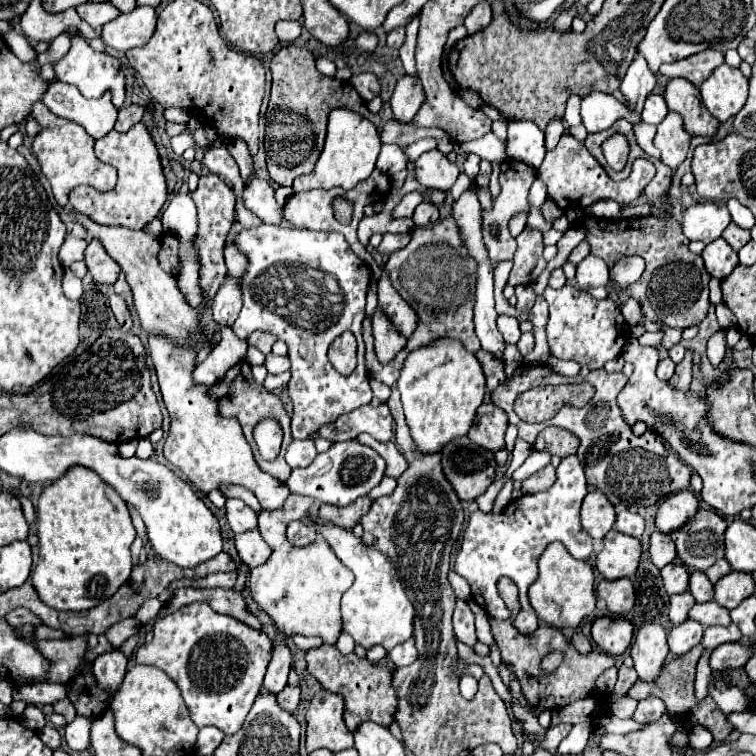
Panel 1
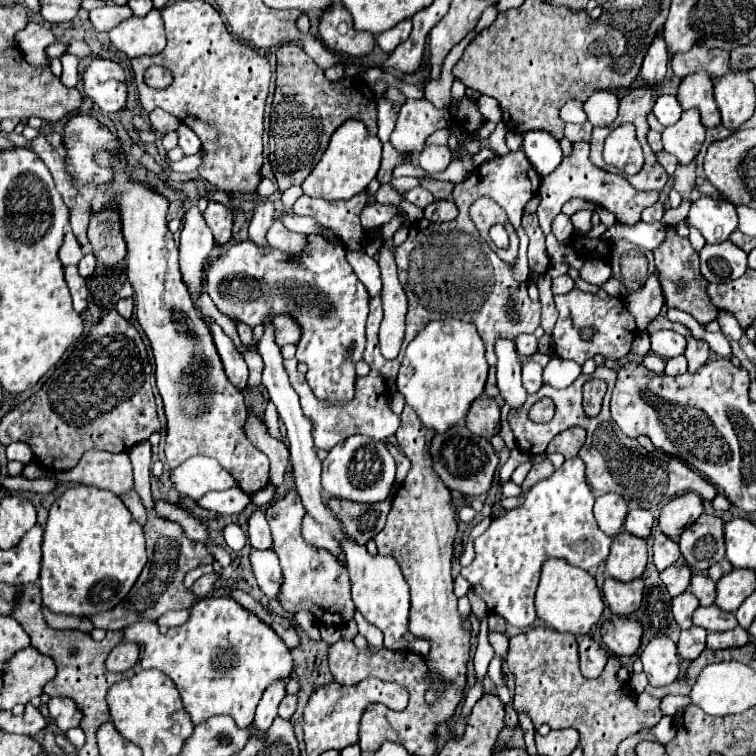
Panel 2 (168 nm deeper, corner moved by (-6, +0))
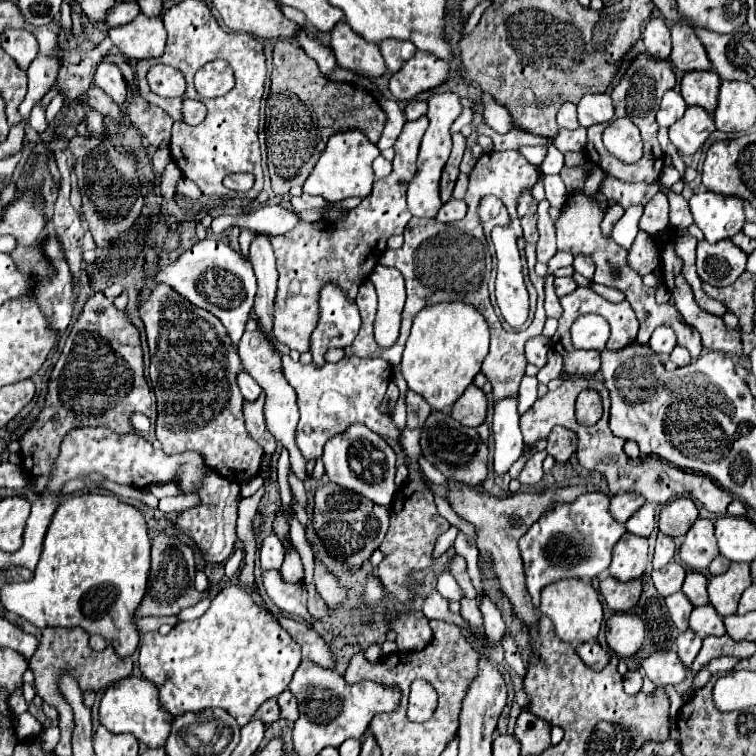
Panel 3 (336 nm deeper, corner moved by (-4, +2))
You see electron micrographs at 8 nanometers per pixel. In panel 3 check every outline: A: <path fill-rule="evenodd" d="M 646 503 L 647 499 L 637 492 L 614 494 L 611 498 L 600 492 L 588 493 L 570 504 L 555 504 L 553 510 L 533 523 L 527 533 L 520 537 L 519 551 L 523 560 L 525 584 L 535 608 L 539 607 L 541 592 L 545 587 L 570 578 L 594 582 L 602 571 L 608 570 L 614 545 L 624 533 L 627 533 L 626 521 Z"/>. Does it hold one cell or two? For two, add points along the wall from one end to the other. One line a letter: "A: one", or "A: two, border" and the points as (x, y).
A: two, border (611, 498), (608, 510), (614, 518), (624, 524)

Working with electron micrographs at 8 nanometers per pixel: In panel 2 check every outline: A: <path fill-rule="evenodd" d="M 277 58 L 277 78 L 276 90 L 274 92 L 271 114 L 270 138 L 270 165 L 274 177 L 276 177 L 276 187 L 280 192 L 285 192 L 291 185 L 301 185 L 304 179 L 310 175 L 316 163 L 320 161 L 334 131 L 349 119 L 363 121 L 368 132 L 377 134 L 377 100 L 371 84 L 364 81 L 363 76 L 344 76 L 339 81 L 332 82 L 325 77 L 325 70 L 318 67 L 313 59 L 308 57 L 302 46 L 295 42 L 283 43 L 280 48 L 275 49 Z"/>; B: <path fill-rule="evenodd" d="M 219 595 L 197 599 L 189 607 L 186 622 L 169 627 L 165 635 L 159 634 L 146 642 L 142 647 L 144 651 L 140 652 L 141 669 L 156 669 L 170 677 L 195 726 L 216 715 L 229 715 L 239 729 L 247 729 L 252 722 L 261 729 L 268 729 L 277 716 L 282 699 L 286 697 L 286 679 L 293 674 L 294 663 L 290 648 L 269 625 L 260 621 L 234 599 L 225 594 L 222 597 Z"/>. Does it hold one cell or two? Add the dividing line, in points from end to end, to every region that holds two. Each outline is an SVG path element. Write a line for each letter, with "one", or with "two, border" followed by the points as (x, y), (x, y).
A: one
B: two, border (285, 679), (276, 679), (264, 691), (255, 708), (253, 721)

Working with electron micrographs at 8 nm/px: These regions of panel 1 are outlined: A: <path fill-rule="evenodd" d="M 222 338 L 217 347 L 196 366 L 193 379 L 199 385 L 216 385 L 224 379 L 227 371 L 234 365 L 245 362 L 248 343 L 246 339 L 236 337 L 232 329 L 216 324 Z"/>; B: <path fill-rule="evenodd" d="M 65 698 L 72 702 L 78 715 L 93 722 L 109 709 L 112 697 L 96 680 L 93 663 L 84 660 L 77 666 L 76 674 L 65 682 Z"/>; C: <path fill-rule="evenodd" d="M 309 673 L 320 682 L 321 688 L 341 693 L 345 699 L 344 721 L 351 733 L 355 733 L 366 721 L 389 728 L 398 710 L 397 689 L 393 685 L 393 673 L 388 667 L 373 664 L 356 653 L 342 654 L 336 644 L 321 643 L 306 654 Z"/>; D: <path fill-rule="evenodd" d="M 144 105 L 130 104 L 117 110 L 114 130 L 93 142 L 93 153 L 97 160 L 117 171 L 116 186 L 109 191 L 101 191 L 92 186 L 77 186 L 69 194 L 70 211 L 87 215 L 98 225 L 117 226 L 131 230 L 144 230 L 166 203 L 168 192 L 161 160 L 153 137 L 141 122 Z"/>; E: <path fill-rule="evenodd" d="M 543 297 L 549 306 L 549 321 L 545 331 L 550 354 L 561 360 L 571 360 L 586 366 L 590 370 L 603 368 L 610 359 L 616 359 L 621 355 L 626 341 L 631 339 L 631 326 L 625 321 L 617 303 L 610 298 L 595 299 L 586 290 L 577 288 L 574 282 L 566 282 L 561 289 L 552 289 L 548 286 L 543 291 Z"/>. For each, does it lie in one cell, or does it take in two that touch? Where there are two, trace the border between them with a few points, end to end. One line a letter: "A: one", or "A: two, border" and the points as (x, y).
A: one
B: one
C: one
D: two, border (140, 122), (138, 121), (123, 132), (114, 130)
E: one

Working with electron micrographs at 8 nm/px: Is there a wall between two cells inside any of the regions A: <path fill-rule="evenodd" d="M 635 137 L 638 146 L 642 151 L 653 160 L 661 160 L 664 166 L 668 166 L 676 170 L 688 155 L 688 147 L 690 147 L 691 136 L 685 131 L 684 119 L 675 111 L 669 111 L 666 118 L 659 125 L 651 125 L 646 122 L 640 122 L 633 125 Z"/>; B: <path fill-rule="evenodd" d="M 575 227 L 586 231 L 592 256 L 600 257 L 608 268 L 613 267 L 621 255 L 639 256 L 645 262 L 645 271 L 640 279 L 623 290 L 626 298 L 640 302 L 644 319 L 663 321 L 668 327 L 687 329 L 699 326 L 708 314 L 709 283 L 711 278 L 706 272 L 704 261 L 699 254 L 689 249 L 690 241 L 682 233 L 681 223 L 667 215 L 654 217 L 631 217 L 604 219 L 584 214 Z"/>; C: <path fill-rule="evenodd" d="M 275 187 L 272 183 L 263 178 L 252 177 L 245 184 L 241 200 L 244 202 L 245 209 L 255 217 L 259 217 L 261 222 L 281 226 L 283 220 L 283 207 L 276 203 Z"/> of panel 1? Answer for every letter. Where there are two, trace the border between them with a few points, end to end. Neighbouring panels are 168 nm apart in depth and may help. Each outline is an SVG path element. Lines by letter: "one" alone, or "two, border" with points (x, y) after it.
A: two, border (657, 126), (652, 142), (659, 151), (661, 159)
B: one
C: one

